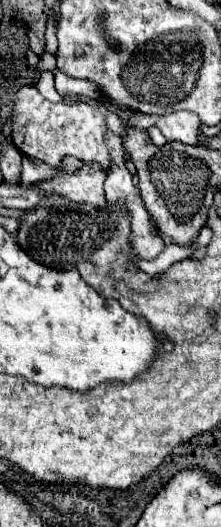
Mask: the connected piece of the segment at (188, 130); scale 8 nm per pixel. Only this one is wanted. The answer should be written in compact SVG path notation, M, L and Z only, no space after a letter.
M133 113L127 119L129 127L159 127L167 141L183 141L187 145L197 145L199 133L199 117L195 113L171 113L171 115L141 115Z

